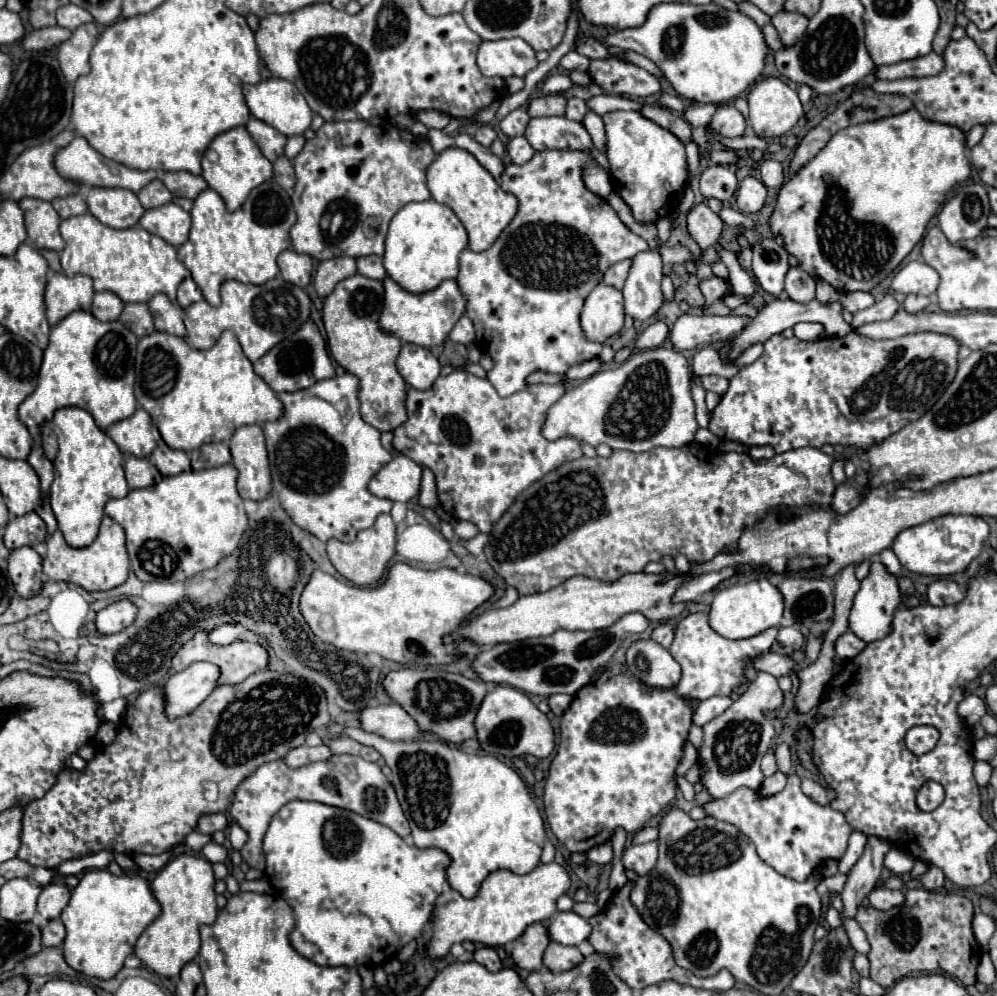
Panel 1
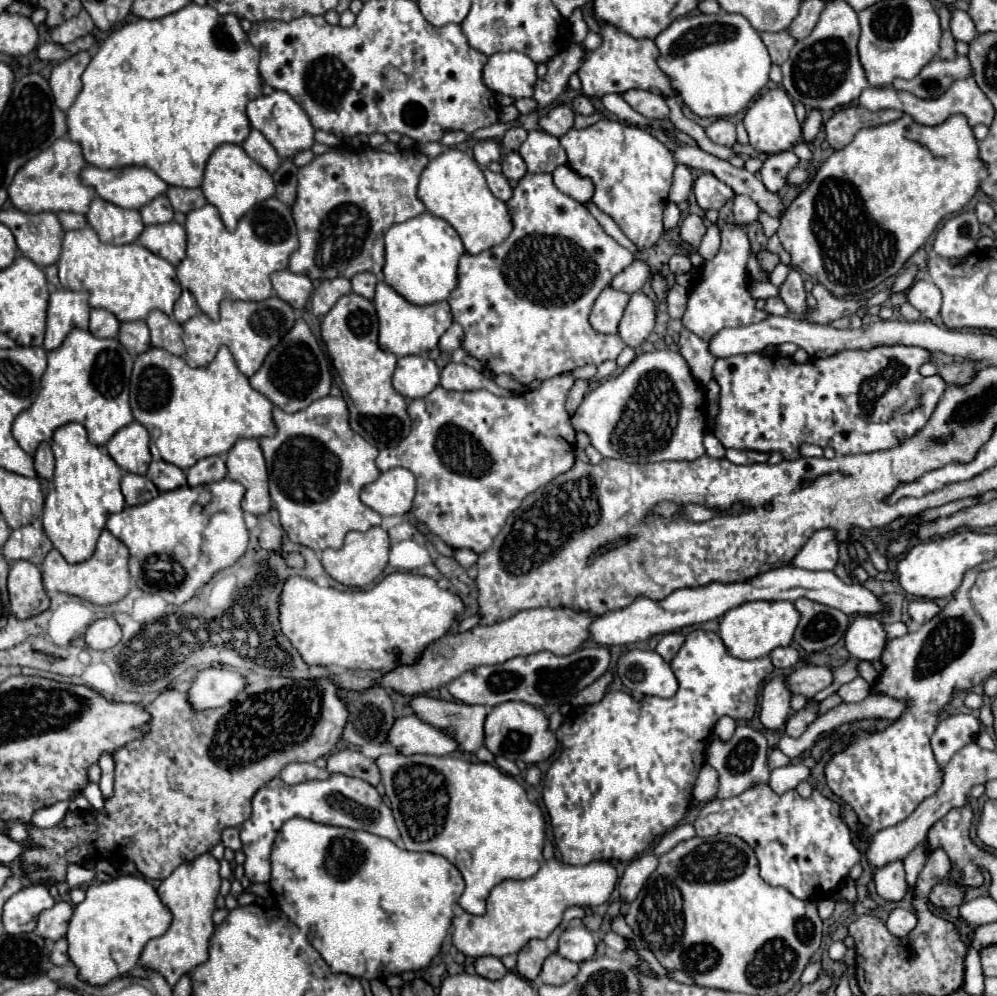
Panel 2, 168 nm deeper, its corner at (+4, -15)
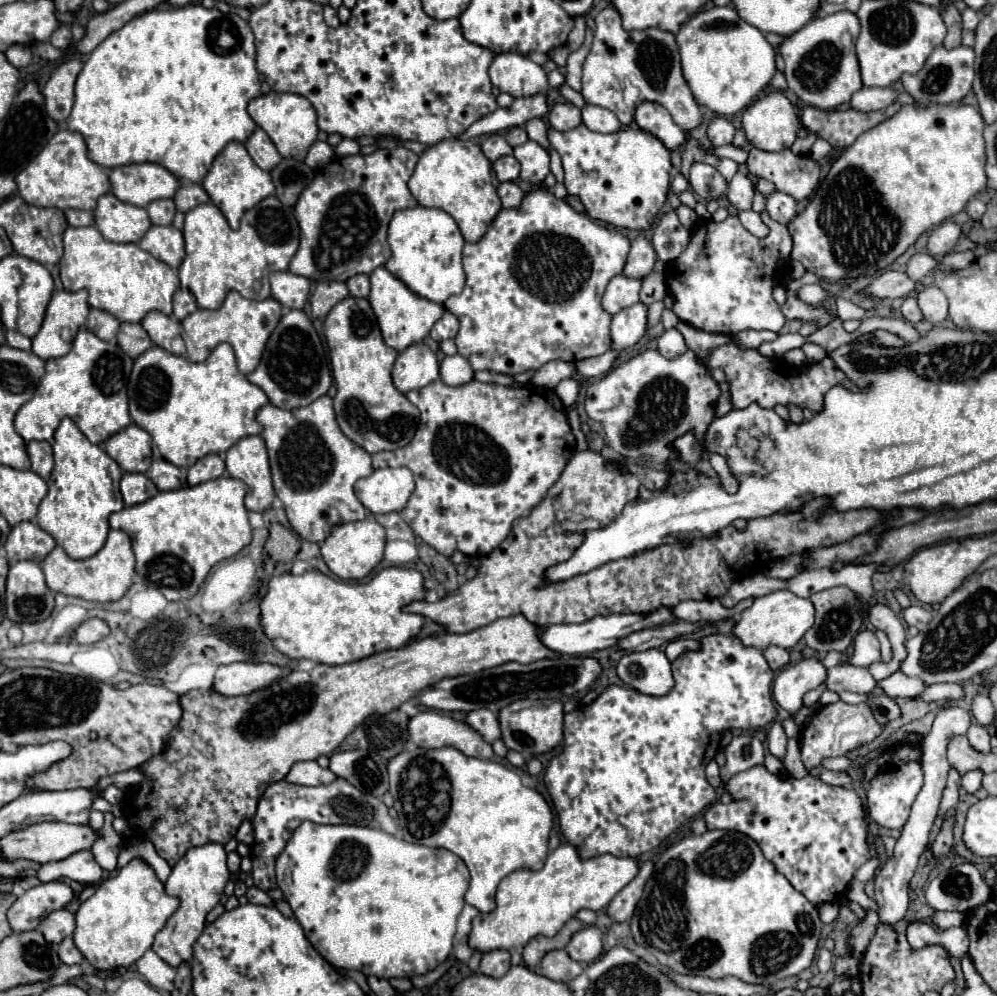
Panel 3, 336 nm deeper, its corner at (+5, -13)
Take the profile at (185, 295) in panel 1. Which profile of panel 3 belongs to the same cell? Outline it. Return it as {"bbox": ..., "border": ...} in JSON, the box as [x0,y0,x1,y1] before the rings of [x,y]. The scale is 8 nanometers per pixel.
{"bbox":[173,290,197,320],"border":[[[177,290],[173,294],[173,316],[177,320],[183,320],[189,316],[193,310],[197,310],[197,302],[189,290]]]}

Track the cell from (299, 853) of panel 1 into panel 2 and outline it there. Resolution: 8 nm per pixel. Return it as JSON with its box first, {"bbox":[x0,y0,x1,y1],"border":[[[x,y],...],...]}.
{"bbox":[270,818,464,980],"border":[[[292,818],[288,822],[284,822],[284,826],[280,828],[274,846],[272,846],[272,854],[270,854],[270,862],[272,862],[272,876],[270,876],[270,888],[274,894],[284,894],[280,898],[288,898],[296,916],[290,914],[290,918],[294,918],[294,922],[298,924],[300,930],[306,930],[306,936],[312,940],[314,948],[320,952],[320,956],[324,958],[324,962],[328,964],[328,968],[332,972],[344,972],[350,974],[354,978],[366,978],[366,980],[386,980],[392,974],[402,974],[406,970],[420,970],[426,968],[430,964],[430,960],[440,952],[442,940],[450,928],[450,920],[454,916],[452,912],[452,904],[456,904],[456,900],[460,898],[460,894],[464,892],[464,880],[462,874],[442,856],[438,854],[430,854],[430,852],[408,852],[408,850],[400,850],[394,842],[380,838],[376,834],[370,832],[362,832],[362,830],[350,830],[350,828],[338,828],[338,826],[326,826],[326,824],[318,824],[306,818]]]}

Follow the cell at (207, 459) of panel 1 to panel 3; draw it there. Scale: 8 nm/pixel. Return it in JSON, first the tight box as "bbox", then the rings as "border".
{"bbox":[187,454,225,486],"border":[[[209,454],[201,460],[197,460],[189,472],[187,472],[187,482],[189,486],[195,486],[195,484],[201,484],[201,482],[207,482],[207,480],[213,480],[213,478],[219,478],[225,474],[225,462],[221,460],[221,456],[217,454]]]}

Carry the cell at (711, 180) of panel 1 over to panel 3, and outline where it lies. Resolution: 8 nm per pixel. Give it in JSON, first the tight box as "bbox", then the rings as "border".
{"bbox":[689,162,727,200],"border":[[[695,162],[691,166],[689,184],[691,184],[691,190],[703,200],[717,200],[727,190],[725,178],[713,166],[703,162]]]}

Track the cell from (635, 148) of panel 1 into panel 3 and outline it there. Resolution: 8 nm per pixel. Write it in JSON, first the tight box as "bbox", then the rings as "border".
{"bbox":[547,124,671,230],"border":[[[585,124],[569,132],[557,132],[555,128],[549,128],[547,138],[561,156],[567,194],[579,196],[585,212],[591,218],[613,224],[617,228],[631,228],[631,230],[645,230],[651,226],[653,218],[657,216],[657,212],[667,200],[669,170],[671,170],[669,150],[657,138],[653,138],[651,134],[643,130],[633,130],[633,128],[621,130],[615,134],[597,134],[597,132],[591,132]]]}

